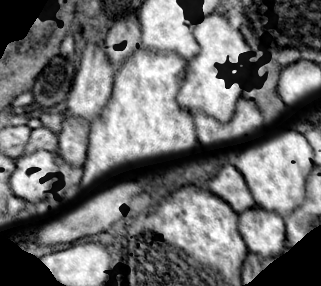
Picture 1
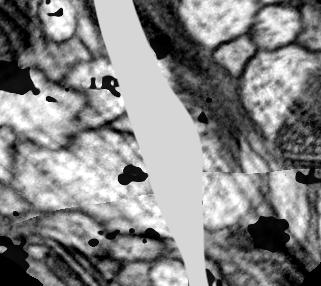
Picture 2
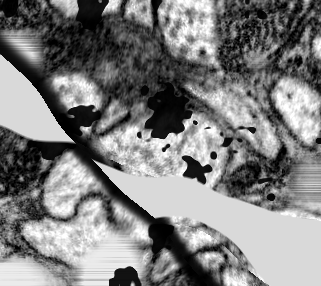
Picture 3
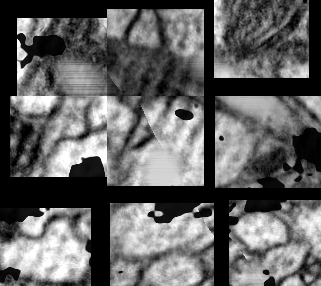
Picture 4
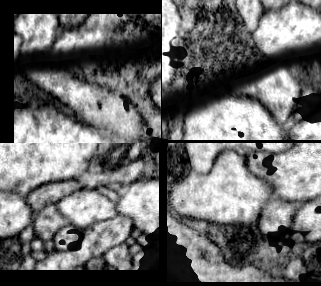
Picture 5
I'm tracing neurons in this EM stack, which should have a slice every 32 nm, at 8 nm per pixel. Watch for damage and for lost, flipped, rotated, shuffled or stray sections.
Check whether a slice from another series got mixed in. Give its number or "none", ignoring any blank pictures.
none

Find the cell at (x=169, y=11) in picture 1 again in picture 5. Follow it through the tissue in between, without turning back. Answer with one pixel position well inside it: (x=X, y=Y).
(x=231, y=194)

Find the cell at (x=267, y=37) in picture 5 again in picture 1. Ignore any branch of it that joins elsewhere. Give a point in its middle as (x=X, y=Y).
(x=274, y=167)

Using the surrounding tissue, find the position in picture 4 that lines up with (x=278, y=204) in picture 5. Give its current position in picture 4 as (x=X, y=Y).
(x=128, y=260)

